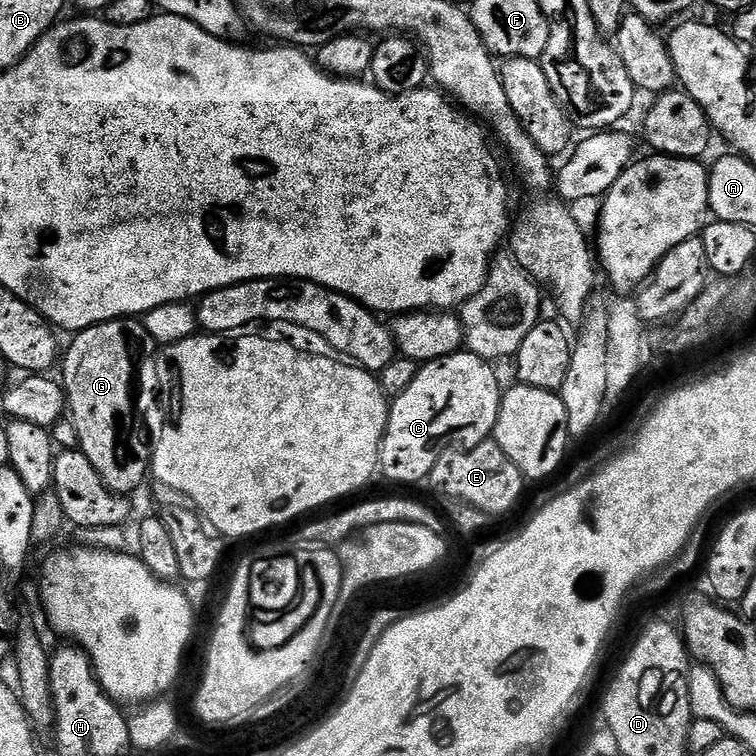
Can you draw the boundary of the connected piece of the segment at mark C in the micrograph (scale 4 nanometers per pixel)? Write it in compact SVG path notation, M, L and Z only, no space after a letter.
M461 350L420 364L420 372L391 401L388 425L380 447L379 471L396 484L427 481L444 452L473 448L495 430L502 395L500 380L491 363Z

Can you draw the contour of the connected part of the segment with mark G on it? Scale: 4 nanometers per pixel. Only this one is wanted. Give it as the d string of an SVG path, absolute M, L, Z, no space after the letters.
M136 318L95 324L75 333L71 340L72 345L62 356L62 383L64 395L68 397L67 411L78 434L79 451L90 458L94 470L98 470L111 492L133 494L143 486L144 476L146 480L149 475L152 449L150 440L136 429L132 387L136 384L136 375L147 364L149 367L158 345Z

